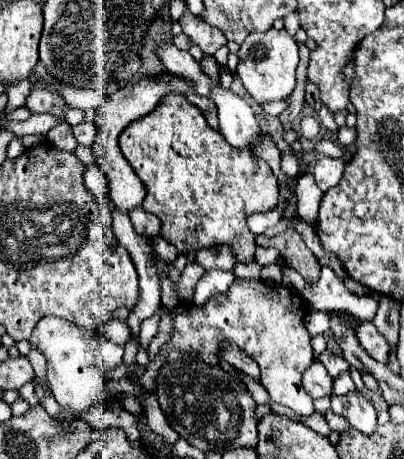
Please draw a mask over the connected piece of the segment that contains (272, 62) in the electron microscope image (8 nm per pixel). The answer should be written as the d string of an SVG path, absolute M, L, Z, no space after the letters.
M271 27L265 33L251 33L239 49L239 65L237 75L243 81L245 91L253 97L255 103L263 105L269 101L281 101L291 95L295 89L295 69L299 63L297 43L285 29Z

